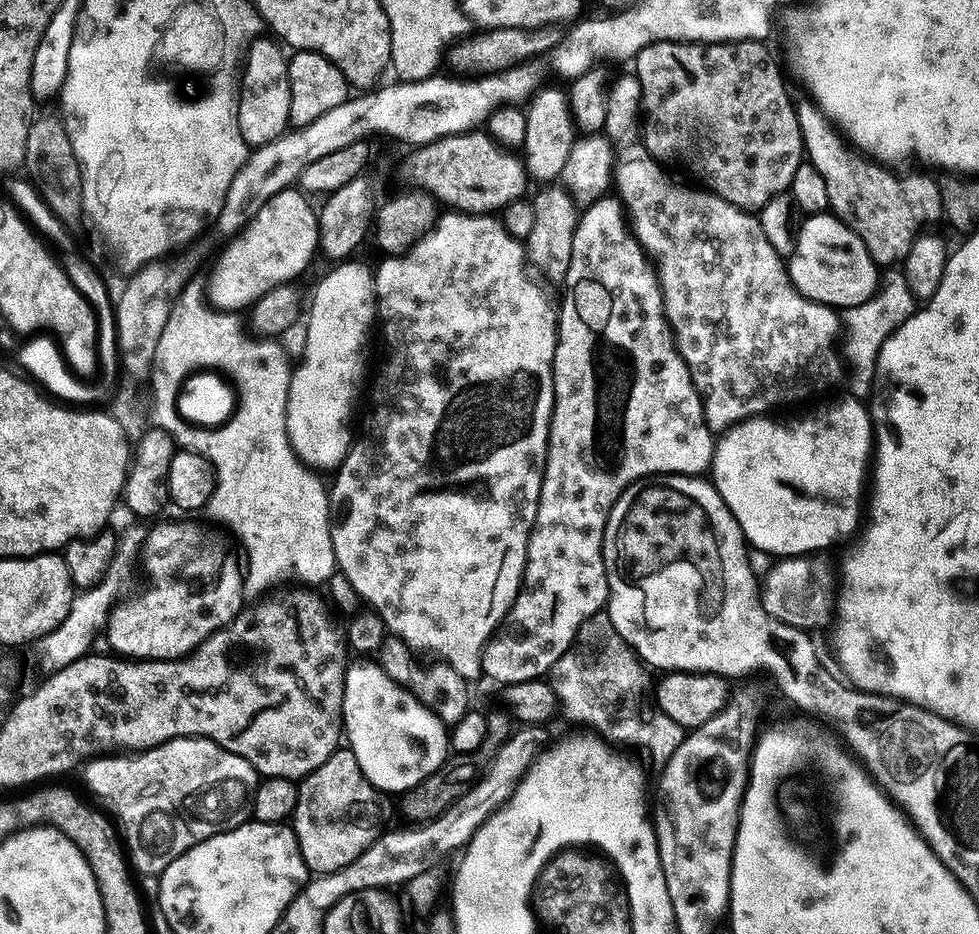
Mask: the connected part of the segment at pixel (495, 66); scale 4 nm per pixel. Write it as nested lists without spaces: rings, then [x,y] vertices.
[[[547,24],[546,27],[536,29],[529,29],[526,31],[523,28],[491,28],[478,32],[478,35],[471,35],[470,37],[461,39],[455,44],[451,45],[445,53],[445,63],[462,76],[481,76],[492,75],[495,72],[504,72],[508,68],[517,67],[525,63],[528,59],[536,58],[540,54],[547,55],[551,53],[554,46],[561,41],[564,30],[559,24]]]

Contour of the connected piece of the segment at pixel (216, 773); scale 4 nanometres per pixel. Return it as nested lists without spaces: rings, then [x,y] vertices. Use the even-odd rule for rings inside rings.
[[[183,736],[135,754],[104,754],[89,759],[85,764],[88,765],[84,768],[84,780],[89,790],[114,817],[123,847],[132,855],[131,867],[137,873],[145,872],[145,877],[152,878],[164,872],[174,858],[198,842],[219,832],[234,830],[239,824],[249,823],[252,795],[256,793],[258,783],[256,768],[250,766],[246,758],[230,754],[230,750],[202,736]],[[144,844],[156,856],[140,856],[144,852]]]

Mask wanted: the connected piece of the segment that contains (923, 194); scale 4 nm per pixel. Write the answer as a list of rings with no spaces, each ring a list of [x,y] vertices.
[[[811,102],[796,104],[796,117],[800,123],[800,133],[804,139],[804,154],[807,163],[822,174],[826,181],[826,198],[831,215],[838,217],[843,224],[850,226],[862,242],[866,242],[866,250],[870,250],[870,258],[877,266],[896,266],[910,254],[910,246],[925,231],[927,224],[941,223],[944,211],[940,197],[940,185],[928,176],[895,176],[895,171],[885,165],[861,154],[849,146],[844,137],[834,127],[831,120]]]

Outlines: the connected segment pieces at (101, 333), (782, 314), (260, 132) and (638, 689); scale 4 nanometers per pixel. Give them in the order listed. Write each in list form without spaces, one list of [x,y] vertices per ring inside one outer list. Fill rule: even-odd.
[[[19,176],[9,177],[4,188],[8,194],[7,199],[31,222],[31,225],[54,246],[58,246],[59,250],[68,254],[63,256],[61,267],[84,297],[87,298],[92,309],[97,314],[97,359],[101,371],[103,370],[112,374],[119,369],[119,345],[116,338],[116,319],[115,307],[112,298],[108,296],[108,290],[102,279],[92,270],[91,266],[78,254],[72,254],[76,250],[76,244],[70,236],[69,227],[64,225],[43,199],[35,185],[29,179],[18,178]]]
[[[635,74],[620,76],[616,81],[609,83],[606,88],[608,97],[608,109],[606,110],[606,122],[604,132],[608,140],[611,141],[615,151],[614,169],[614,192],[621,204],[624,206],[627,219],[630,221],[632,232],[636,236],[636,241],[642,245],[652,261],[657,273],[656,277],[660,283],[660,293],[664,299],[664,317],[668,319],[668,325],[672,328],[672,334],[676,338],[676,348],[682,354],[686,366],[690,370],[690,378],[696,387],[696,393],[700,396],[700,401],[704,407],[704,420],[713,434],[723,434],[732,427],[739,424],[741,420],[746,420],[750,416],[771,413],[775,404],[792,404],[795,400],[804,400],[807,396],[812,396],[815,392],[824,392],[827,388],[832,388],[842,380],[842,356],[838,351],[838,333],[842,328],[842,320],[837,309],[827,308],[825,304],[819,304],[813,300],[807,300],[801,296],[800,292],[792,284],[788,277],[785,257],[780,256],[766,242],[766,234],[762,234],[759,215],[743,212],[741,208],[731,207],[728,212],[722,212],[718,218],[709,224],[708,228],[708,203],[714,200],[713,193],[701,190],[699,187],[687,188],[684,184],[679,184],[676,180],[671,180],[662,167],[661,161],[656,160],[644,148],[642,140],[642,86],[638,82]]]
[[[257,38],[248,47],[246,63],[243,65],[242,75],[238,80],[240,93],[238,126],[242,130],[242,138],[249,149],[260,148],[266,142],[274,142],[290,128],[288,123],[290,118],[289,57],[275,39],[272,39],[273,41],[264,39]]]
[[[597,614],[589,618],[589,620],[580,627],[578,634],[576,635],[576,641],[568,647],[566,654],[562,654],[562,658],[558,658],[558,662],[554,662],[554,666],[550,673],[550,683],[554,690],[554,694],[556,695],[559,711],[561,713],[564,711],[566,719],[573,720],[576,724],[589,724],[589,726],[592,727],[589,729],[591,729],[593,733],[599,734],[603,739],[609,742],[617,742],[616,740],[621,740],[624,744],[641,744],[642,747],[648,748],[648,756],[650,759],[657,760],[657,762],[663,762],[671,758],[674,754],[674,750],[678,750],[678,746],[684,741],[686,732],[685,729],[678,726],[678,722],[674,722],[665,712],[660,711],[659,708],[650,703],[650,684],[648,688],[647,674],[649,675],[640,657],[637,656],[636,653],[632,651],[630,645],[620,637],[618,630],[614,630],[610,618],[606,614]]]

